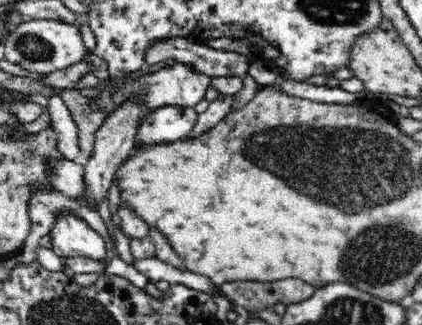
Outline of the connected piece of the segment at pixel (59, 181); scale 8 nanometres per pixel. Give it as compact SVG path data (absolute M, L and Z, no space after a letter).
M48 156L45 158L45 163L47 163L48 182L54 189L76 200L80 206L97 212L98 201L91 201L85 191L84 163L72 162L62 157L48 158Z

